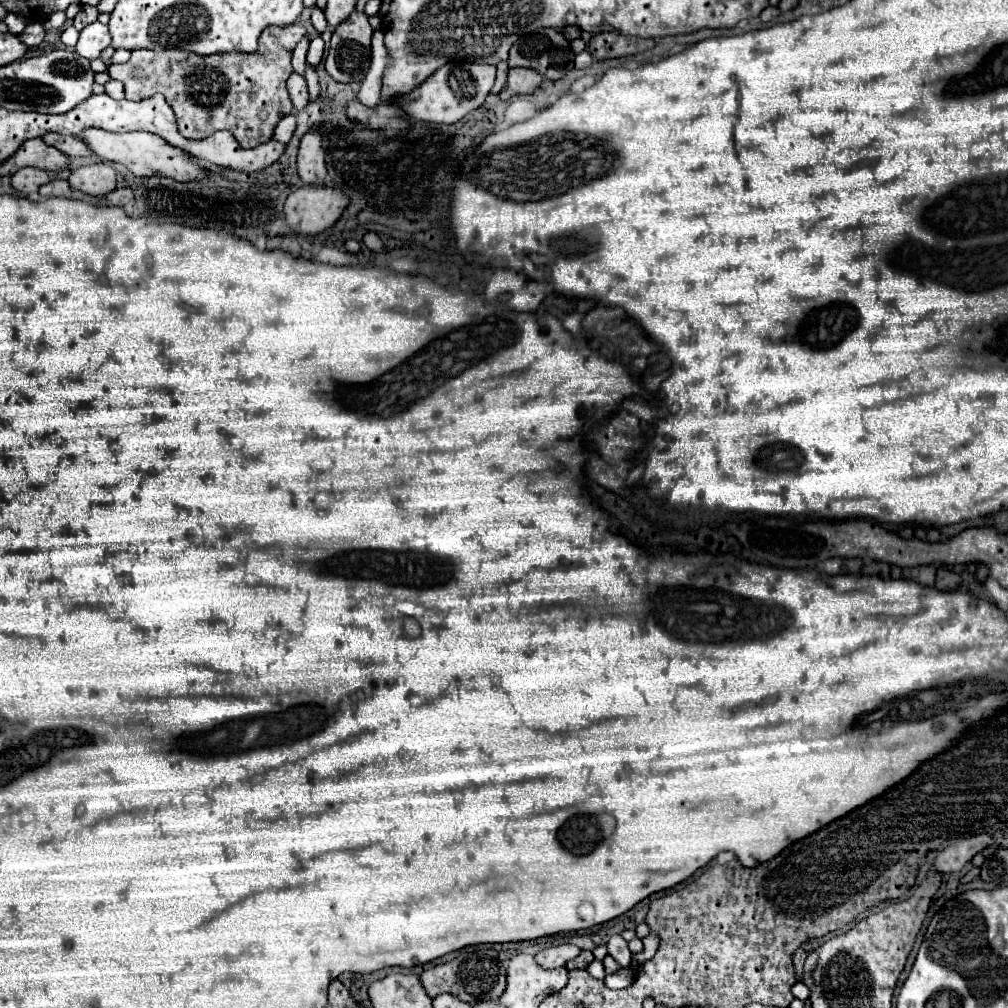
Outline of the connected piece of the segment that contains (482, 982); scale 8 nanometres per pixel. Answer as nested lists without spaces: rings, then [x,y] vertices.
[[[484,946],[484,948],[472,948],[470,952],[462,952],[460,956],[456,956],[450,962],[444,962],[440,966],[424,970],[420,974],[420,982],[426,988],[426,994],[430,998],[436,998],[442,992],[450,992],[450,994],[462,998],[462,1002],[468,1002],[468,1004],[474,1006],[478,1002],[498,1000],[504,994],[506,968],[498,960],[498,952],[494,948]]]

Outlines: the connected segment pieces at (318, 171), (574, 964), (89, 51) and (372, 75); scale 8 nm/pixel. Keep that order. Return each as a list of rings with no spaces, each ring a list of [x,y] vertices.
[[[316,130],[304,134],[298,152],[298,174],[304,184],[322,186],[326,178],[326,164],[324,164],[324,150],[320,144],[320,136]]]
[[[580,952],[580,956],[578,956],[578,958],[574,958],[574,960],[570,960],[570,962],[566,964],[566,968],[568,968],[568,970],[574,970],[574,968],[586,970],[586,968],[588,968],[588,964],[590,964],[592,960],[594,960],[592,952]]]
[[[92,22],[80,32],[80,40],[76,44],[76,52],[88,60],[100,56],[100,52],[110,44],[108,26],[102,22]]]
[[[370,68],[362,86],[360,86],[360,92],[358,92],[358,100],[364,104],[364,106],[370,106],[370,108],[376,108],[380,102],[382,102],[382,74],[384,74],[386,68]]]

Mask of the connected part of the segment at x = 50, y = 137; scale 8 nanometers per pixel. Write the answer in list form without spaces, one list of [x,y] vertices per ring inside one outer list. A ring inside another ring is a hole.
[[[48,132],[42,136],[42,140],[54,148],[58,148],[62,154],[70,158],[80,158],[80,156],[90,156],[90,150],[86,148],[84,142],[80,142],[76,136],[60,136],[56,132]]]

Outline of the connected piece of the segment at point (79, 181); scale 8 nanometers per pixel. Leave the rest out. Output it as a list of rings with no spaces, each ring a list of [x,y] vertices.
[[[90,164],[74,170],[68,178],[70,186],[90,196],[104,196],[116,188],[116,172],[108,164]]]

